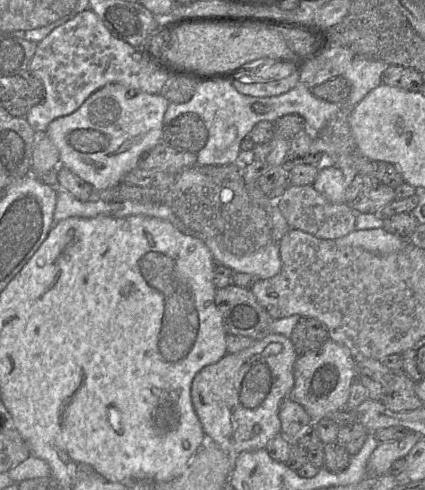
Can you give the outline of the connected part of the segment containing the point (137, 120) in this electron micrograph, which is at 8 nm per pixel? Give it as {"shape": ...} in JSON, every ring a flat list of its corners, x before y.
{"shape":[[109,83,92,93,73,113,56,118,45,134,60,153,60,165,67,167,81,179,99,190,112,188,124,176,139,166,141,159,162,141,163,117,170,102,161,94,150,94]]}

